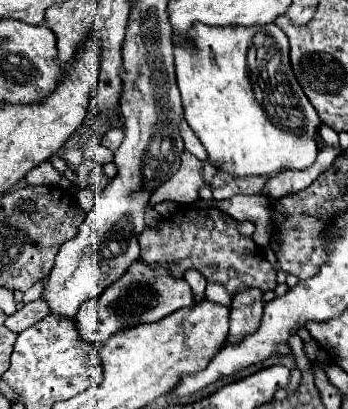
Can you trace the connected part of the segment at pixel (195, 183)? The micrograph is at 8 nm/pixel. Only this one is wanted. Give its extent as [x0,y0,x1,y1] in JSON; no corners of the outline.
[150,151,204,207]

